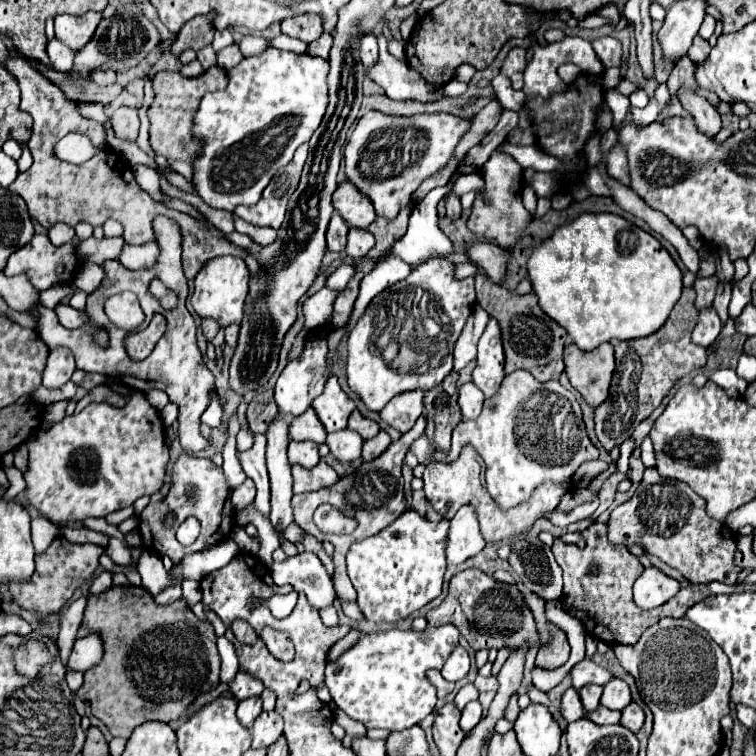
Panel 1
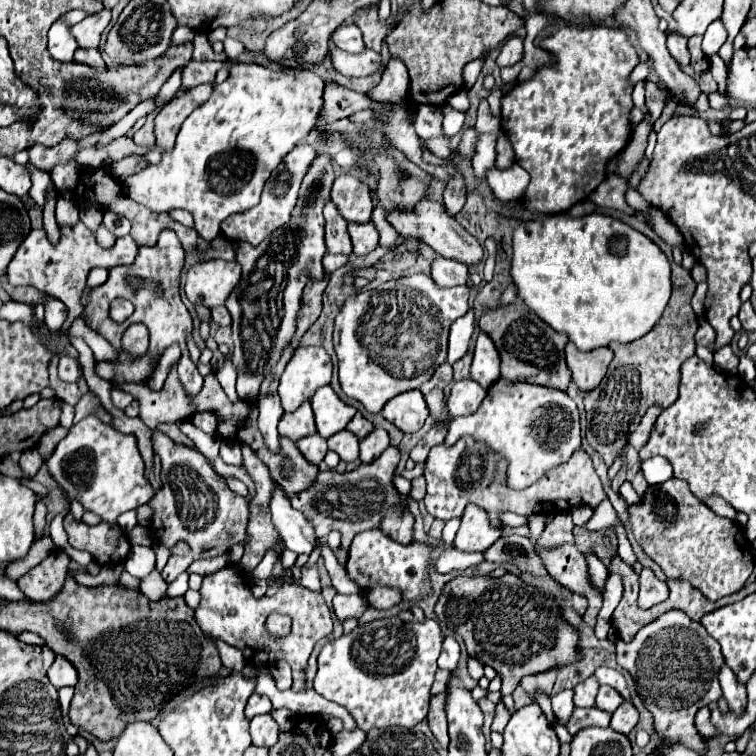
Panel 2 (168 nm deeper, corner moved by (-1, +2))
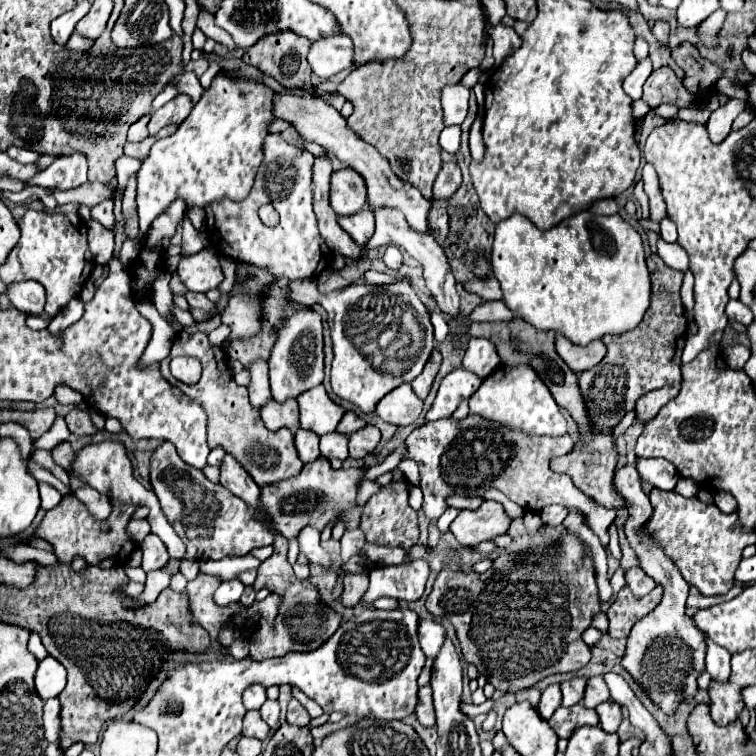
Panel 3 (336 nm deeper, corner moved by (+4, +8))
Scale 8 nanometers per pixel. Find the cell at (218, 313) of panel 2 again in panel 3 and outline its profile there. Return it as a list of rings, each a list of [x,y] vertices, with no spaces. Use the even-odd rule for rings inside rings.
[[[186,292],[186,300],[190,304],[190,308],[202,308],[206,312],[212,312],[214,304],[206,298],[206,294],[194,294],[194,292]]]

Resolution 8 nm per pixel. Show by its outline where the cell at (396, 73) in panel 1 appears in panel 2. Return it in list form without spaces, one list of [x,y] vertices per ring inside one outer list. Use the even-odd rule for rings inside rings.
[[[339,48],[331,52],[331,60],[335,70],[347,74],[347,76],[373,76],[383,70],[383,58],[379,52],[365,50],[361,54],[349,54]]]

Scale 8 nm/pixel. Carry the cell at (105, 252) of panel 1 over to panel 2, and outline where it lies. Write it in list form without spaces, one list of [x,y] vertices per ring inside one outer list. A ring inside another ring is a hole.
[[[101,226],[97,232],[95,232],[95,238],[97,238],[97,244],[101,244],[103,248],[109,248],[109,246],[113,246],[115,244],[115,236],[105,228],[105,226]]]

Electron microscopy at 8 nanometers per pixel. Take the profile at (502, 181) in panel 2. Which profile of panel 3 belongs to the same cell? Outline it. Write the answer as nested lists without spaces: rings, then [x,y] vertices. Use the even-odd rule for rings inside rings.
[[[476,118],[470,126],[470,154],[472,154],[472,160],[476,162],[484,158],[484,142],[482,142],[480,126],[482,126],[482,118]]]

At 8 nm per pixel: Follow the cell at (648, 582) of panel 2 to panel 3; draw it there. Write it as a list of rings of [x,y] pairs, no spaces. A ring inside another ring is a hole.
[[[638,566],[626,570],[624,578],[626,578],[626,586],[632,590],[634,596],[646,596],[656,588],[656,582],[652,582],[652,578],[648,578]]]

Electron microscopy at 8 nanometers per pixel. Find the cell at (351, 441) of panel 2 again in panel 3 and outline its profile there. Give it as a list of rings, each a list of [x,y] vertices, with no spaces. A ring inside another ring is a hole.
[[[340,432],[324,434],[320,438],[320,454],[328,460],[332,460],[332,458],[346,460],[348,458],[348,436],[344,436]]]

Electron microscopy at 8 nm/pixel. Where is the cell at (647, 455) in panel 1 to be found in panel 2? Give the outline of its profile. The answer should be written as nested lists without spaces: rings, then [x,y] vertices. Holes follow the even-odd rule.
[[[655,456],[655,458],[649,458],[645,462],[641,462],[641,470],[645,474],[645,480],[655,486],[655,484],[663,484],[665,480],[669,480],[673,476],[673,468],[671,464],[661,458],[661,456]]]

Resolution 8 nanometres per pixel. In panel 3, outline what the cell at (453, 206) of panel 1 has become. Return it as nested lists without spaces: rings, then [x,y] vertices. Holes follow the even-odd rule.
[[[442,164],[434,180],[434,198],[450,198],[462,182],[460,168],[456,164]]]

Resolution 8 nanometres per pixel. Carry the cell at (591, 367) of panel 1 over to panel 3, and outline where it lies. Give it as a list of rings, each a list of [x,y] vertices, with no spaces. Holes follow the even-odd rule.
[[[558,334],[556,352],[576,374],[580,374],[580,372],[596,366],[606,356],[606,346],[602,340],[594,340],[588,346],[576,346],[568,338]]]

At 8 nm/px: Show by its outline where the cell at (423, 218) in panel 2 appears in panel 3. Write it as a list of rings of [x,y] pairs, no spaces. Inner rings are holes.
[[[276,92],[274,100],[272,100],[272,114],[274,114],[274,118],[288,122],[304,140],[316,142],[316,144],[324,146],[328,152],[332,150],[332,154],[336,154],[340,162],[354,168],[364,178],[364,182],[368,186],[368,204],[370,206],[394,206],[396,210],[400,210],[406,216],[412,230],[424,232],[424,234],[428,232],[426,216],[428,216],[430,200],[426,200],[420,194],[420,190],[416,190],[414,186],[398,180],[396,174],[392,172],[388,160],[382,158],[380,152],[374,150],[374,146],[368,146],[362,138],[358,138],[348,128],[346,120],[338,114],[338,110],[334,110],[330,104],[326,104],[320,98],[298,96],[294,92]]]

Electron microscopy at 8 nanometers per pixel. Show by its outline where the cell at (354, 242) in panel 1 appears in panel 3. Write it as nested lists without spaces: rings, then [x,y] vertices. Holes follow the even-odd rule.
[[[364,206],[364,210],[350,214],[350,216],[340,216],[338,224],[352,236],[352,240],[360,246],[364,246],[372,234],[374,234],[374,218],[372,218],[372,210],[368,206]]]

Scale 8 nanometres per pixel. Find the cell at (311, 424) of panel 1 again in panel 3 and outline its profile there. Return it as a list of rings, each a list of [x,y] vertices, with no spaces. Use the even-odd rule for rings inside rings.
[[[268,400],[260,408],[262,422],[268,430],[280,430],[280,428],[290,428],[292,432],[298,430],[298,406],[296,400],[286,400],[282,404]]]

